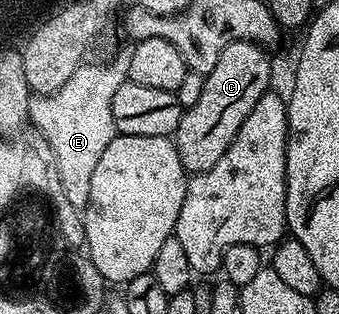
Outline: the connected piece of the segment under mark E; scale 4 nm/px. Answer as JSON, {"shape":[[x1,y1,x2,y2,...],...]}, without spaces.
{"shape":[[124,49,111,63,83,62,60,89,49,95,31,94,29,122,35,123,39,133,46,138,64,193,68,201,72,201,72,205,79,209,85,208,90,200,92,173,104,149,108,149,114,140,116,132,112,121,112,97,116,97,116,89,127,82,129,73,130,51]]}

